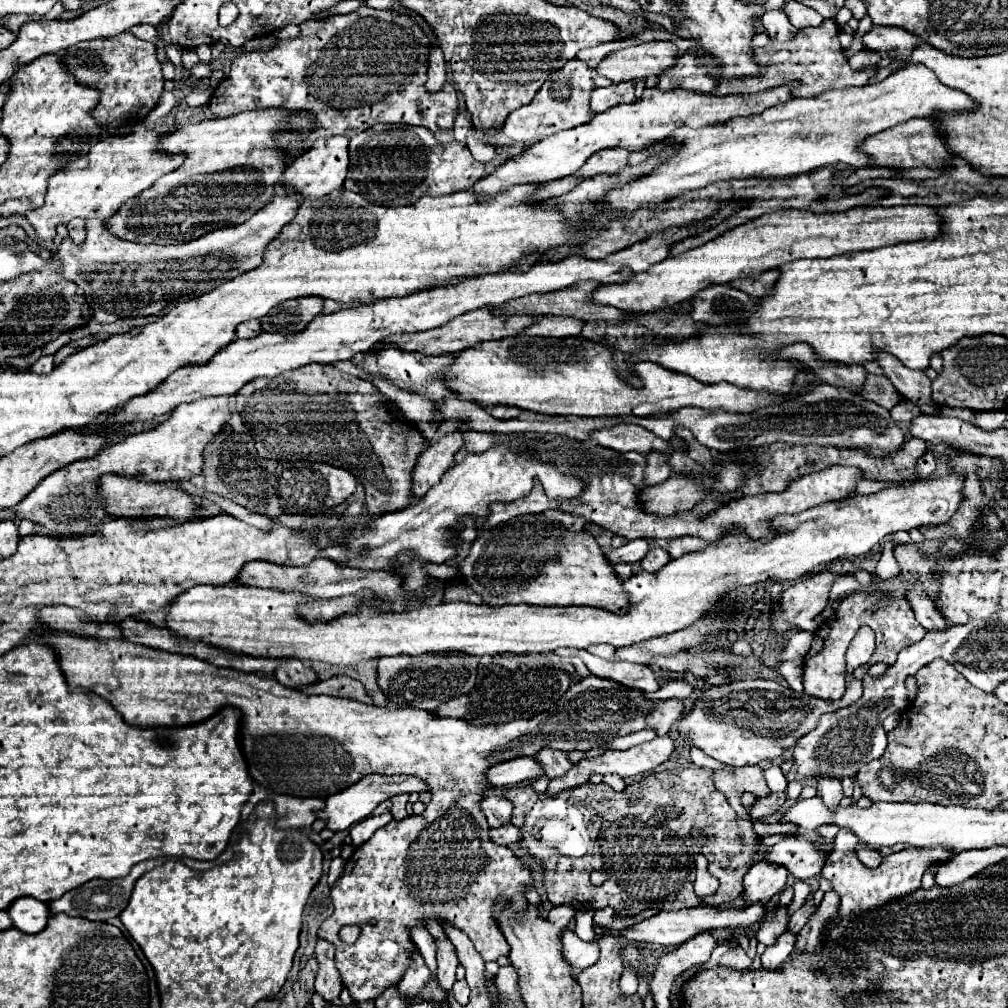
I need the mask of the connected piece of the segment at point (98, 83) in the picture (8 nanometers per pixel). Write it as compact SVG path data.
M125 32L113 38L97 38L81 42L61 56L65 70L79 80L81 86L95 88L99 92L99 104L91 110L97 124L109 132L109 128L125 128L141 124L147 114L157 106L163 92L161 62L151 42L143 42Z

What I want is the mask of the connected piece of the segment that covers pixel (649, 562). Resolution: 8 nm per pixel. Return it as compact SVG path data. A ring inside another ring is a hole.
M653 548L647 552L647 556L641 560L641 568L647 570L647 572L657 572L661 570L667 562L671 560L669 552L663 550L663 548Z

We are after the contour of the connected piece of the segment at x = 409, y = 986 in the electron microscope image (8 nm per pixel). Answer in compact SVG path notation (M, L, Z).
M415 950L415 956L413 956L413 964L409 966L409 970L405 972L403 980L397 984L401 996L405 996L405 1002L415 1002L419 998L419 994L423 992L423 988L427 986L427 982L431 980L431 972L429 968L425 966L423 958L419 956L419 952Z

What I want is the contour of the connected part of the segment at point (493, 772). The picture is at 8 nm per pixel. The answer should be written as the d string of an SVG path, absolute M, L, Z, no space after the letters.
M513 758L507 762L501 762L487 770L487 778L491 786L513 786L525 780L541 778L545 770L535 758Z

